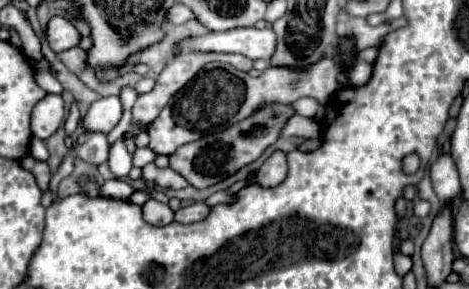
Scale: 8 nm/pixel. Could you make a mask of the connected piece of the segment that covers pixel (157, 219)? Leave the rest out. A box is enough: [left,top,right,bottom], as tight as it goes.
[141,198,173,226]

